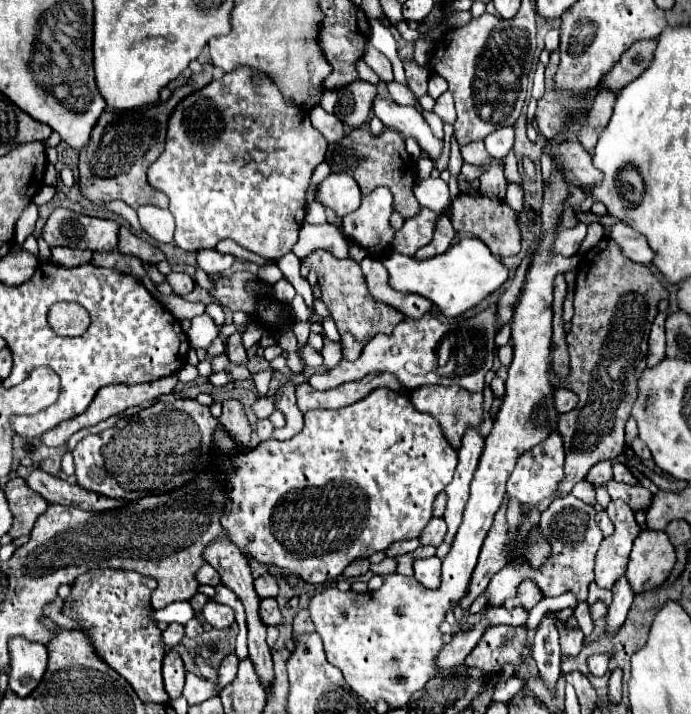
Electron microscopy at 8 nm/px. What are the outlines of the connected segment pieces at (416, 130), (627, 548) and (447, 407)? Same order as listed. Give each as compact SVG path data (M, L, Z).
M375 96L373 112L387 128L393 128L403 136L417 136L417 142L421 144L423 152L427 152L427 156L431 156L433 160L439 160L443 142L437 140L433 132L429 132L429 126L425 124L423 116L413 106L399 106L393 100Z
M611 500L605 512L615 524L615 532L607 536L597 550L595 584L599 588L613 588L617 578L625 574L625 564L629 562L633 540L641 534L641 526L623 500Z
M421 386L411 392L411 402L417 410L431 414L433 418L439 420L449 444L459 450L461 448L461 438L469 426L479 426L483 424L483 392L465 392L465 388L457 386Z

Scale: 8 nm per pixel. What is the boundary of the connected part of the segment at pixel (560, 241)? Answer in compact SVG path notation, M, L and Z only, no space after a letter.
M577 224L575 228L569 230L561 230L553 242L551 252L553 254L561 254L561 256L573 256L577 254L583 238L587 234L587 226L585 224Z

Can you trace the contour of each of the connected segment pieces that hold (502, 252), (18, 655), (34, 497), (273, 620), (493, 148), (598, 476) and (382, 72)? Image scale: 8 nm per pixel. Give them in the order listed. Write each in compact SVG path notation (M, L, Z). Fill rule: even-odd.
M459 194L449 210L449 218L451 224L457 232L469 232L473 236L477 236L479 240L483 240L489 250L499 256L499 258L507 258L507 256L515 256L521 250L521 226L519 226L519 214L509 208L507 204L503 204L503 200L499 198L487 198L487 196L465 196Z
M23 636L9 640L9 688L25 698L45 674L47 652L43 644L29 642Z
M15 476L5 484L5 496L13 512L13 526L7 534L13 540L27 536L33 530L35 520L47 510L49 504L43 500L43 496L25 486L25 480L21 476Z
M261 600L259 602L259 618L267 624L267 626L275 626L275 624L279 624L281 622L281 610L279 610L279 606L277 606L277 602L275 600Z
M503 126L485 138L485 148L493 158L505 158L513 148L513 128Z
M613 462L595 464L595 466L589 470L589 474L585 476L585 480L591 482L593 486L595 486L595 484L601 484L601 482L607 482L607 480L611 478L611 466L613 466Z
M367 44L367 50L365 50L365 56L363 60L377 72L377 76L383 80L383 82L391 82L393 80L393 70L391 70L391 62L385 54L381 54L377 48L373 48L371 44Z

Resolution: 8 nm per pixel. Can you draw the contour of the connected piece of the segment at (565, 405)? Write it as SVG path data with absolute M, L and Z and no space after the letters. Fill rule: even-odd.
M555 388L555 408L557 412L571 412L577 406L577 396L567 388Z

